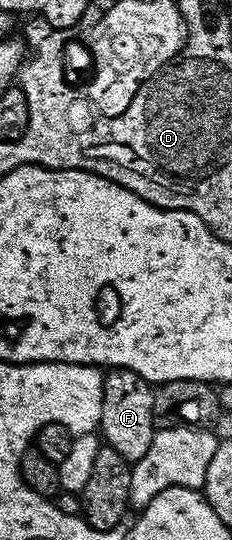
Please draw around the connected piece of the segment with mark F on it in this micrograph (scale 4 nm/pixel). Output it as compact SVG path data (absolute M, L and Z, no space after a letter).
M114 369L105 379L105 403L99 430L108 449L119 452L119 456L123 456L130 464L141 462L143 456L151 452L153 437L158 432L155 425L154 387L135 372Z

